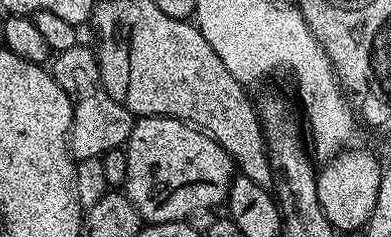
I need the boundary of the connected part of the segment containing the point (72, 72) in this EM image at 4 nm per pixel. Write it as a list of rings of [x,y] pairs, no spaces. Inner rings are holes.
[[[78,42],[70,50],[55,53],[50,71],[58,86],[66,90],[73,102],[72,131],[68,133],[68,147],[72,149],[76,160],[104,157],[108,151],[128,143],[134,117],[123,104],[110,98],[105,90],[100,77],[100,63],[96,61],[96,53],[91,47],[87,48],[84,42]]]

